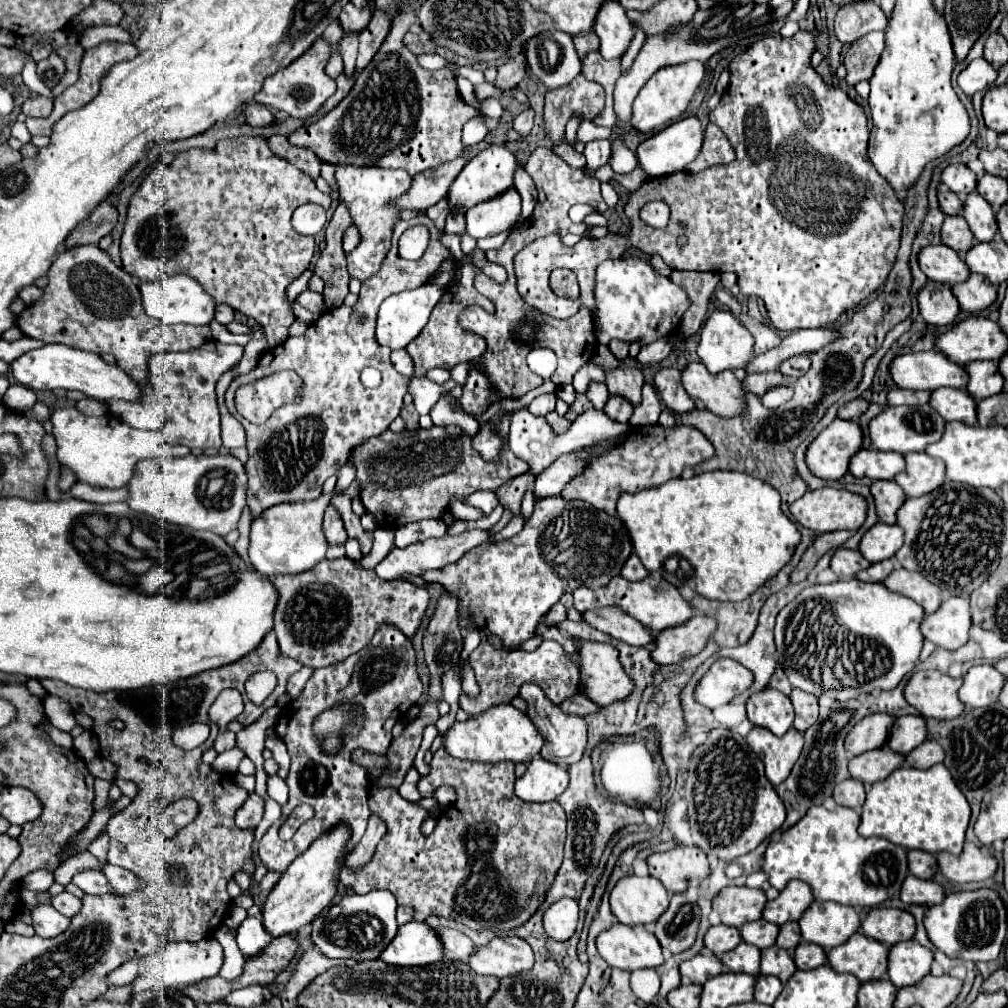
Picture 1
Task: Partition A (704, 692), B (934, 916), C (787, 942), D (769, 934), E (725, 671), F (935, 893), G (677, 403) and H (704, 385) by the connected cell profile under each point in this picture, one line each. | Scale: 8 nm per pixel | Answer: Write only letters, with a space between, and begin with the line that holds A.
A E
B
C
D
F
G
H

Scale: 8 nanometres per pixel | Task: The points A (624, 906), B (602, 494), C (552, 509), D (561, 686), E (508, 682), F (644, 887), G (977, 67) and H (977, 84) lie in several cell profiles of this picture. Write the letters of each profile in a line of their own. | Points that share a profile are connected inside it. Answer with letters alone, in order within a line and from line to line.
A F
B
C
D E
G H

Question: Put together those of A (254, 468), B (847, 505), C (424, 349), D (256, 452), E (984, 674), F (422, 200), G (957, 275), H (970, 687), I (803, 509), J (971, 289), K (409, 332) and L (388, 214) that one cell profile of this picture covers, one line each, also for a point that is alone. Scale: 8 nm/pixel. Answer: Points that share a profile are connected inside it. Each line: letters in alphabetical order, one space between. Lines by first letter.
A D
B I
C
E H
F
G
J
K
L

